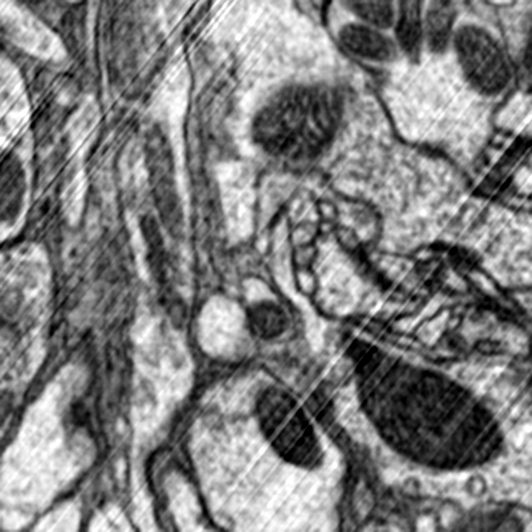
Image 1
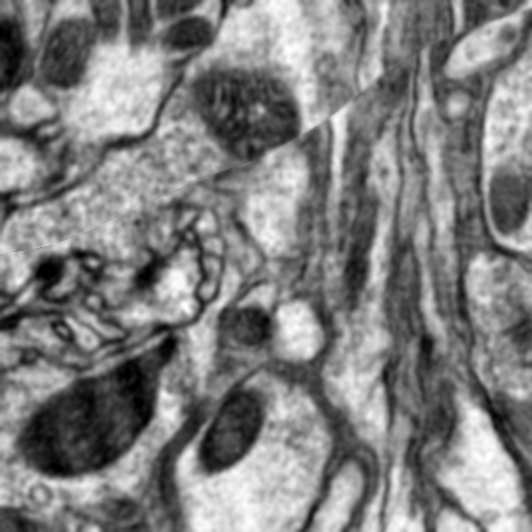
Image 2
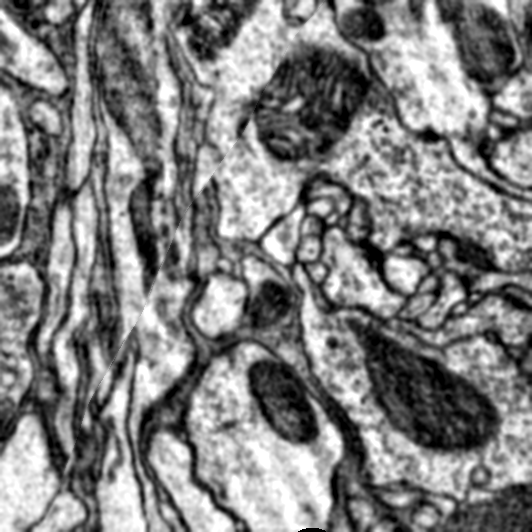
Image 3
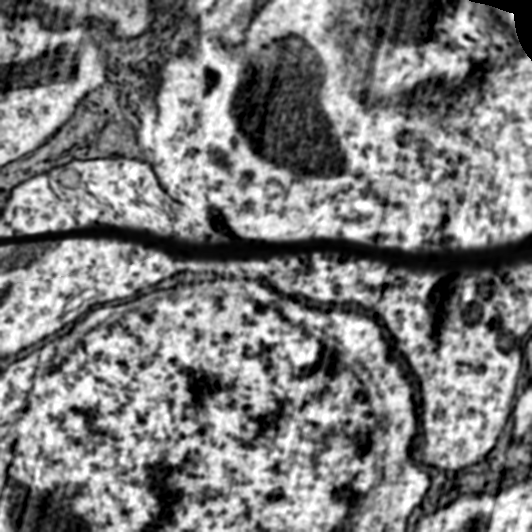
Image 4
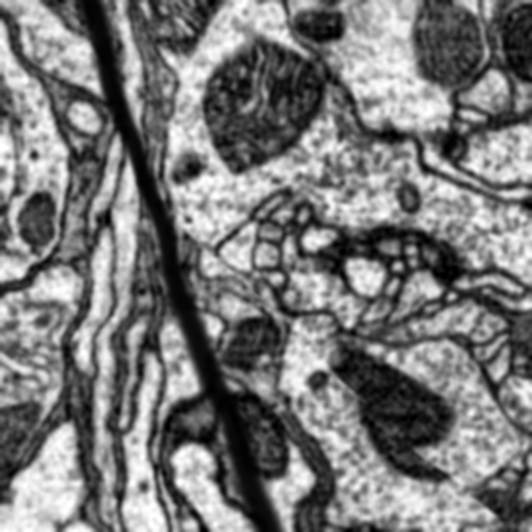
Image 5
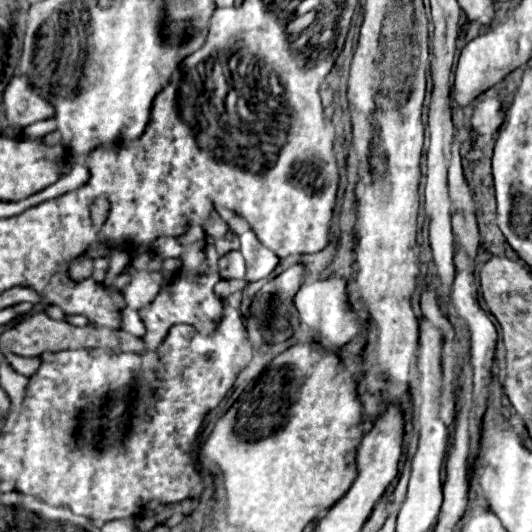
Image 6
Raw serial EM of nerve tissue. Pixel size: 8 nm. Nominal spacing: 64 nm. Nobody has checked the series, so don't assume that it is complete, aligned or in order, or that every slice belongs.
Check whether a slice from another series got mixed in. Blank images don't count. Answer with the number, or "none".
4

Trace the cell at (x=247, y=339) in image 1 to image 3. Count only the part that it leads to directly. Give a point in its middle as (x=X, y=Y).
(x=220, y=311)

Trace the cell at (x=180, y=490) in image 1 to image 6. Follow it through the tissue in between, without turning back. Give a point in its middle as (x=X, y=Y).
(x=378, y=454)

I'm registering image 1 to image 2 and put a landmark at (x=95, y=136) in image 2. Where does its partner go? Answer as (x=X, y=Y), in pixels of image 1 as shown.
(x=453, y=143)

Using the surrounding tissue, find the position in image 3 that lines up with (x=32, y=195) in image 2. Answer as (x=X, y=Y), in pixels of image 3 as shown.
(x=524, y=188)

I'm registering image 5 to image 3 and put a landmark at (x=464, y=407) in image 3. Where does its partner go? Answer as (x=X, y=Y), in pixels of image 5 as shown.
(x=430, y=409)

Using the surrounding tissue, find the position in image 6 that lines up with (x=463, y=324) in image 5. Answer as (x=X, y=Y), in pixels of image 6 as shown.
(x=45, y=337)

